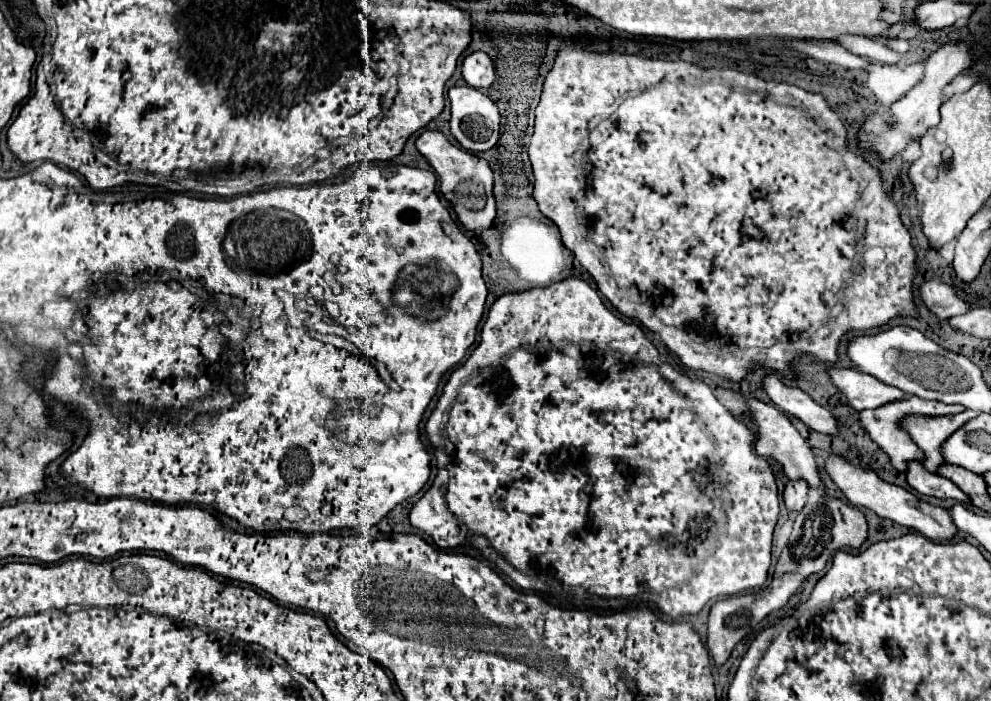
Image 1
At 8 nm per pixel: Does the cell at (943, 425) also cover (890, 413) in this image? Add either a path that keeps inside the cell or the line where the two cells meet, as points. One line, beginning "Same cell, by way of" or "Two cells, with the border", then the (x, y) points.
Two cells, with the border (921, 461), (924, 459), (924, 454), (904, 429), (900, 427), (900, 417), (906, 416), (908, 413), (944, 416), (947, 414), (958, 414), (966, 409)

